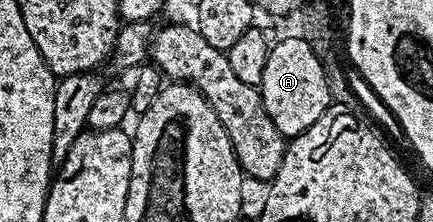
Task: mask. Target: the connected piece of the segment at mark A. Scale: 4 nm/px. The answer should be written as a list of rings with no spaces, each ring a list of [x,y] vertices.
[[[303,36],[271,43],[258,89],[266,108],[266,116],[274,120],[274,128],[278,128],[278,132],[282,132],[286,140],[297,138],[299,134],[306,132],[310,124],[314,124],[330,109],[332,102],[321,55],[310,48]]]

